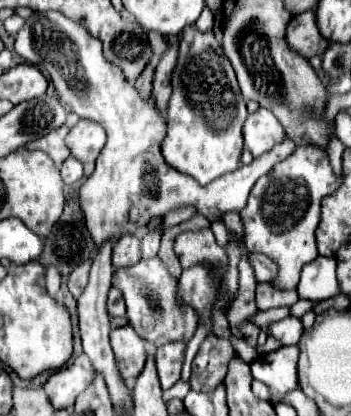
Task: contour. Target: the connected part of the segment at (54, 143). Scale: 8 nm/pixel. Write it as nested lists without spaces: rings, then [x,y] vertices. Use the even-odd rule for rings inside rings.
[[[62,126],[62,128],[50,132],[48,136],[40,138],[40,140],[28,142],[28,146],[24,146],[24,148],[26,148],[26,150],[42,150],[42,152],[46,152],[48,156],[52,156],[52,160],[54,160],[56,164],[62,164],[62,162],[70,156],[68,146],[66,146],[66,142],[64,142],[68,130],[70,130],[68,126]]]

